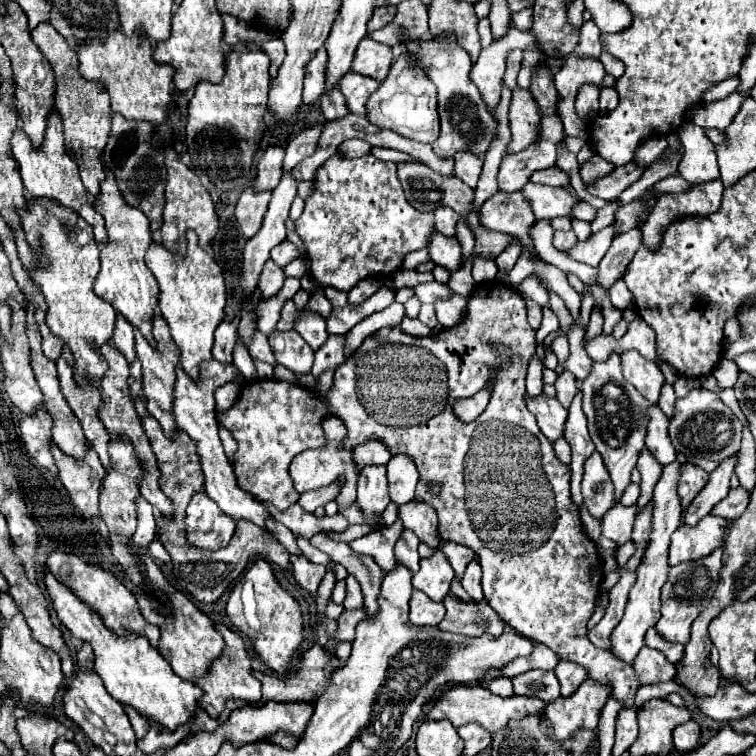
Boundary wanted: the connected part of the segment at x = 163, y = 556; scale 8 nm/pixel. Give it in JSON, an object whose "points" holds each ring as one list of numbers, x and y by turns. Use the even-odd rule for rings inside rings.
{"points":[[155,538,155,540,151,542,148,547,148,552,151,557,162,563,169,563,171,560,165,546,159,541,158,538]]}

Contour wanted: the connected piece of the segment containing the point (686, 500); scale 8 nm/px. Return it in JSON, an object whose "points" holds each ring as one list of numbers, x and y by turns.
{"points":[[683,462,683,476,677,486,677,494,681,498,683,512,689,508,689,504,699,494,699,490,707,484,707,478,709,478,709,474,705,470,701,470,699,466,695,466,691,462]]}

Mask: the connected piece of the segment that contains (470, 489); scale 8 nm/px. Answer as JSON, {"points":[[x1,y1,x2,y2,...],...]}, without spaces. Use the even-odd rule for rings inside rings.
{"points":[[483,282,477,284,475,292,469,296,465,318,457,326,441,330,437,336,417,338,401,332,401,328,395,326,383,328,379,334,367,338,359,350,337,368,337,384,333,384,327,396,319,396,317,392,297,384,279,382,273,378,245,382,237,404,219,414,217,420,231,430,233,438,239,442,233,464,237,484,257,500,271,502,277,510,285,510,299,500,289,476,289,464,299,452,325,444,321,420,327,414,335,414,345,422,349,430,345,444,349,448,377,438,389,446,391,454,409,454,419,470,415,498,429,502,437,510,441,540,463,544,475,552,483,568,485,600,501,616,501,620,529,640,549,646,559,658,579,662,589,670,593,680,611,688,611,698,621,702,623,708,633,708,635,694,641,686,633,666,619,662,611,652,599,650,587,640,587,618,591,618,591,610,595,608,597,594,601,590,603,564,599,562,599,550,595,542,583,532,579,510,571,500,569,468,559,462,553,452,553,444,543,438,543,432,525,404,525,376,527,364,535,354,535,342,535,330,531,330,527,322,523,296,505,282],[499,366,501,372,495,374,497,380,483,414,473,422,463,422,459,416,455,416,455,402,473,396,479,388,485,388,487,372,493,372,495,368,499,370],[419,394,443,394,447,398,443,414,427,418,423,426,391,426,391,422,379,422,379,418,375,418,375,414,411,410,411,402,423,400],[433,484,441,488,437,494,431,492]]}

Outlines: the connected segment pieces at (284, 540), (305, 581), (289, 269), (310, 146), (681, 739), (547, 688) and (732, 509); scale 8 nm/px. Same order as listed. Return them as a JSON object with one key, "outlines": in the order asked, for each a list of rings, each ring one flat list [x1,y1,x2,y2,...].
{"outlines":[[[269,518,267,520,267,530,291,552,291,554,301,554,301,550,299,550,299,546,297,546,297,540,293,538,293,534,291,534,291,530,287,530,283,524,279,524,279,522,275,522,273,518]],[[303,554,301,556,291,556,289,560,291,560,291,568,293,568,293,574,295,574,295,580,299,582,299,586,303,586,305,590,309,590,313,594,313,588,319,586,327,568,321,566,321,564,309,562]],[[297,258,297,260,289,262,289,264,283,268,283,272,285,272,285,276,295,276,295,278,305,276,305,274,307,274,307,268,305,268,303,258]],[[317,122,317,124,309,124,303,130,299,130,297,134,291,136,289,144,287,144,287,154,285,154,285,162,283,162,283,170,291,170,295,168,303,158,311,156,317,146,319,146,319,136,323,132,325,122]],[[689,720,673,730,673,744,679,752,691,752,697,748,701,738,701,726,695,720]],[[531,670,513,678,515,694,539,696,545,702,559,698,559,682,553,670]],[[739,486,739,488,729,490,727,498,723,498,719,504,715,504,711,514,727,518,727,520,735,520,735,518,739,518,745,512,747,502,749,502,749,492]]]}

